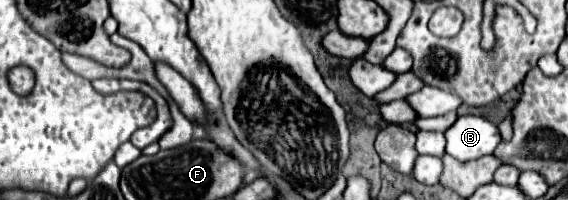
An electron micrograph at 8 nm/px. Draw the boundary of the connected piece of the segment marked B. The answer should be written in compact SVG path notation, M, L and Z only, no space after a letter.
M460 116L446 132L446 154L460 162L492 154L500 142L498 128L482 116Z

